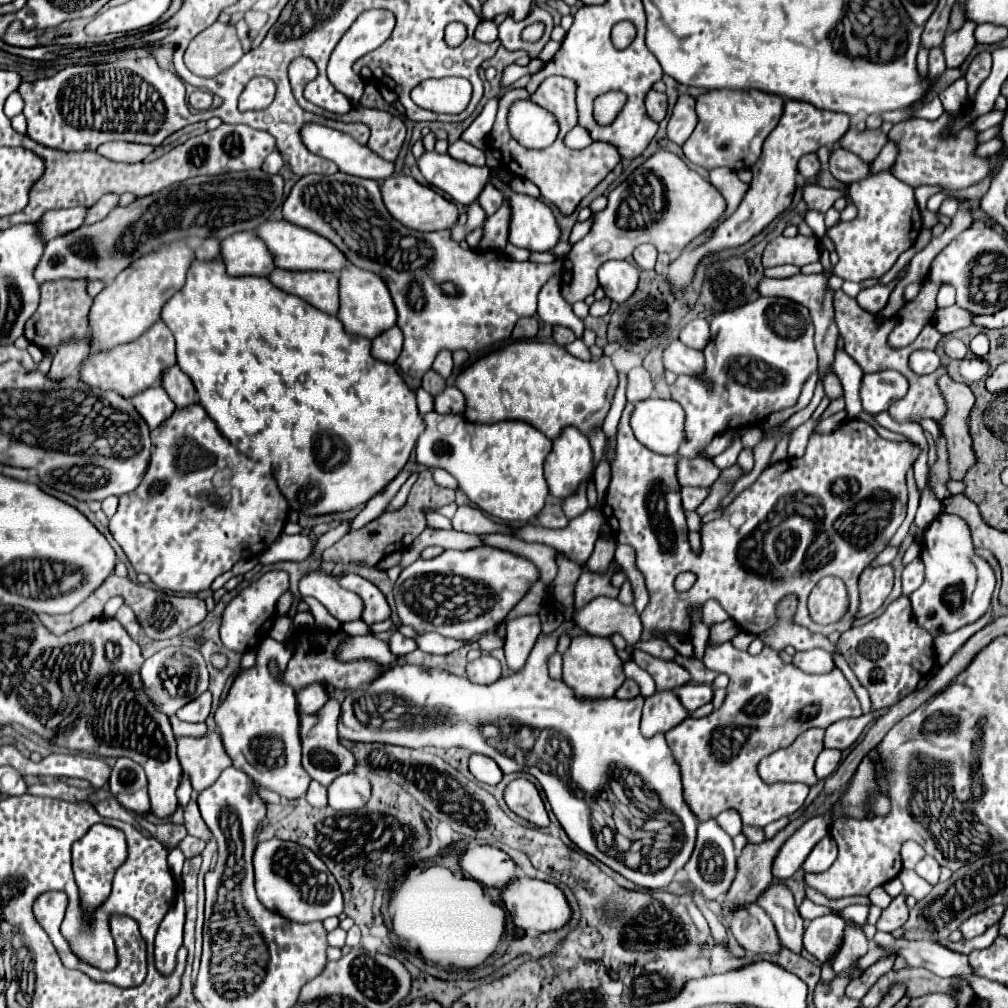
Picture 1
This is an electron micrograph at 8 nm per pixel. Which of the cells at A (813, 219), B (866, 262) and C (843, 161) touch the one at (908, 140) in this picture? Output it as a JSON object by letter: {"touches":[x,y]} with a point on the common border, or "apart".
{"A":"apart","B":{"touches":[901,180]},"C":"apart"}

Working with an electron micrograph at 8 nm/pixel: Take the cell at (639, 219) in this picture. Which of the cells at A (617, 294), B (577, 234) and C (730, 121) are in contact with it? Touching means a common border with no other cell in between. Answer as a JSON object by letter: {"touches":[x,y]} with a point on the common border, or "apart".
{"A":{"touches":[605,262]},"B":{"touches":[586,233]},"C":{"touches":[686,161]}}

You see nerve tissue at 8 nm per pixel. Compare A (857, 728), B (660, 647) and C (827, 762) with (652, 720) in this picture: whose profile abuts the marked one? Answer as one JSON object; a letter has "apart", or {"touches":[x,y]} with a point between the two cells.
{"A":"apart","B":"apart","C":"apart"}

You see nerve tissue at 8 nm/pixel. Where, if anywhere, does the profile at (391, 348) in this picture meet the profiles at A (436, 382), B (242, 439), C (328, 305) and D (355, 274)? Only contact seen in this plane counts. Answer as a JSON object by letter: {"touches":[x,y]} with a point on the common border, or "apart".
{"A":"apart","B":{"touches":[377,358]},"C":"apart","D":{"touches":[382,331]}}

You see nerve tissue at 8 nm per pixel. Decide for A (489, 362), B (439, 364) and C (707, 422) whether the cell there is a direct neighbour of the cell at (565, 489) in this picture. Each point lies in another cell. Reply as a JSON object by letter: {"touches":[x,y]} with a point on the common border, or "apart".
{"A":{"touches":[570,425]},"B":"apart","C":"apart"}

